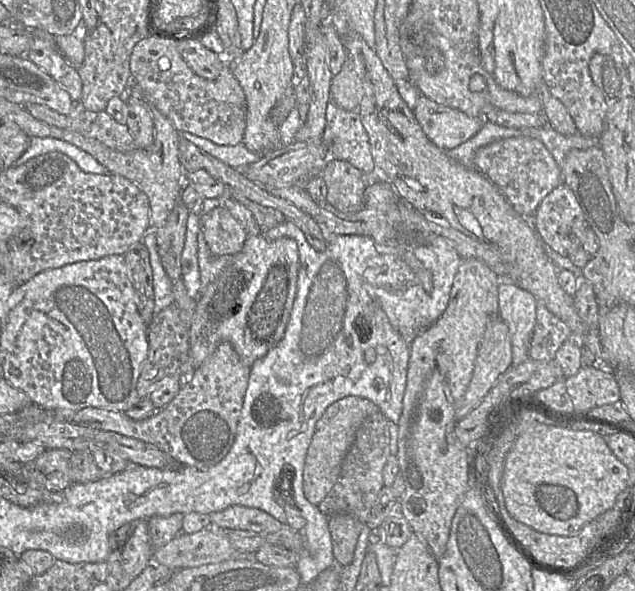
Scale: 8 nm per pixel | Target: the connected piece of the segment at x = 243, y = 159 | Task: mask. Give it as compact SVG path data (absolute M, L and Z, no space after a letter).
M187 132L178 133L180 137L188 140L200 150L234 169L244 169L245 167L256 163L264 156L251 152L242 144L242 142L235 146L221 146Z

